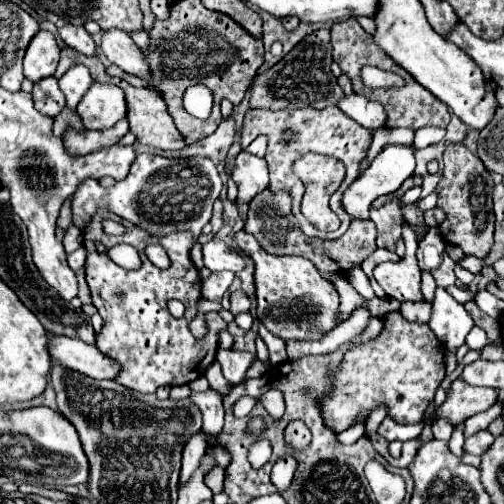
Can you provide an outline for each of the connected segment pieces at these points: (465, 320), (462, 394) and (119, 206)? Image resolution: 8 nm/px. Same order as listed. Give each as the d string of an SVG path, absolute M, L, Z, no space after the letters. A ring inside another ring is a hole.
M439 287L435 291L429 327L445 345L445 349L453 351L465 343L465 337L473 327L473 319L467 315L461 303L457 303L445 289Z
M455 379L447 391L445 403L437 407L435 417L447 419L449 423L457 425L475 413L487 411L491 405L495 405L495 401L497 401L495 389L471 387L461 379Z
M151 153L137 155L129 175L113 187L103 187L97 179L85 179L71 201L73 223L85 231L97 209L109 209L135 227L147 231L151 237L161 237L177 231L189 231L193 237L201 235L201 229L211 219L211 209L221 193L219 173L207 157L167 159Z

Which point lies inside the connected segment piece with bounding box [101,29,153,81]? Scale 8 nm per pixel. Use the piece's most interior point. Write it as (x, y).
(118, 47)

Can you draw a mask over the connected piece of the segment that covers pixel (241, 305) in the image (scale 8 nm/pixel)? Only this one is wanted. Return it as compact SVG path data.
M241 291L231 293L231 313L233 315L239 315L243 311L249 311L249 299Z

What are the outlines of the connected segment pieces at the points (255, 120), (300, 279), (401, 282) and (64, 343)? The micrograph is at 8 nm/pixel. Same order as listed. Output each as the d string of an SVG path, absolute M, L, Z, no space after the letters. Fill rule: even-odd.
M305 107L305 109L281 109L281 111L267 111L267 109L251 109L247 111L245 119L243 119L243 129L241 129L241 149L245 149L255 137L259 135L265 135L269 139L269 145L267 145L267 153L265 153L265 161L269 165L269 173L271 173L271 183L269 183L269 189L271 191L287 191L293 199L293 215L299 225L301 225L301 231L309 237L319 237L319 239L337 239L341 237L347 229L349 229L349 215L345 213L341 205L341 198L344 191L357 179L357 169L359 169L359 163L361 159L367 155L367 149L369 149L369 129L357 125L351 117L347 117L345 113L339 113L337 107L327 107L327 109L311 109L311 107ZM305 153L319 153L319 155L329 155L329 157L335 157L339 161L343 161L345 169L347 169L347 175L343 179L339 189L332 195L330 199L330 207L339 215L341 219L341 227L333 233L321 233L317 231L313 225L309 225L309 221L301 215L299 211L299 203L301 203L301 197L303 197L305 187L300 179L297 179L297 175L293 173L293 163L303 157Z
M237 231L233 241L255 263L257 317L273 335L283 341L319 341L339 325L339 293L331 281L325 281L321 273L317 273L317 267L309 259L265 253L257 239L245 231Z
M409 223L403 225L403 241L407 245L407 255L397 263L381 263L375 267L373 277L383 287L383 291L391 299L399 301L421 301L419 281L421 281L421 269L415 259L417 241L415 231L411 231Z
M53 335L49 337L47 351L51 361L61 361L67 369L85 373L91 379L113 379L119 371L115 361L101 355L95 345L85 345L81 339Z

